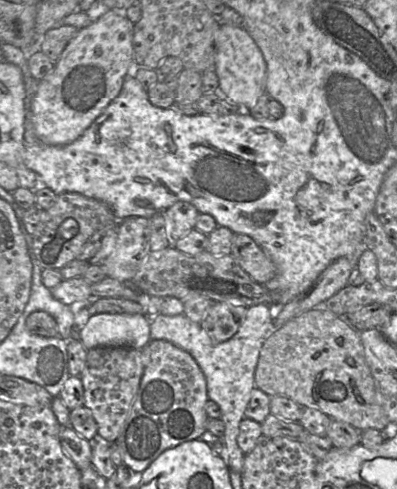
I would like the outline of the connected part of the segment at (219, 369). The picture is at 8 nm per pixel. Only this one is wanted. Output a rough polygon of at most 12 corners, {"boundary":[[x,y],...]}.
{"boundary":[[248,307],[237,333],[214,342],[185,314],[150,319],[151,340],[188,352],[225,425],[241,473],[239,425],[255,388],[271,308]]}

